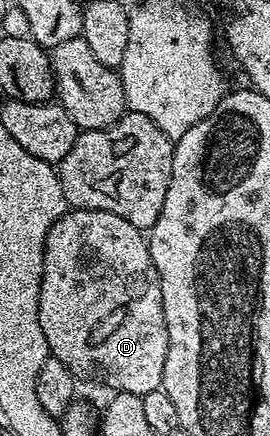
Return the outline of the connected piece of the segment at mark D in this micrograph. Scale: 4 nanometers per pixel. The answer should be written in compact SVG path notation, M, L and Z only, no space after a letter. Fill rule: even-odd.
M69 209L50 228L44 244L44 259L42 260L42 284L38 292L38 324L42 324L42 336L46 336L48 353L53 358L62 360L66 368L77 380L84 378L88 382L101 382L109 386L109 391L119 392L125 390L131 394L144 395L161 389L166 368L166 352L168 351L168 333L166 332L166 316L162 308L162 288L158 280L158 272L154 268L154 260L148 254L148 240L145 231L134 228L122 216L113 212L102 210L77 210Z

